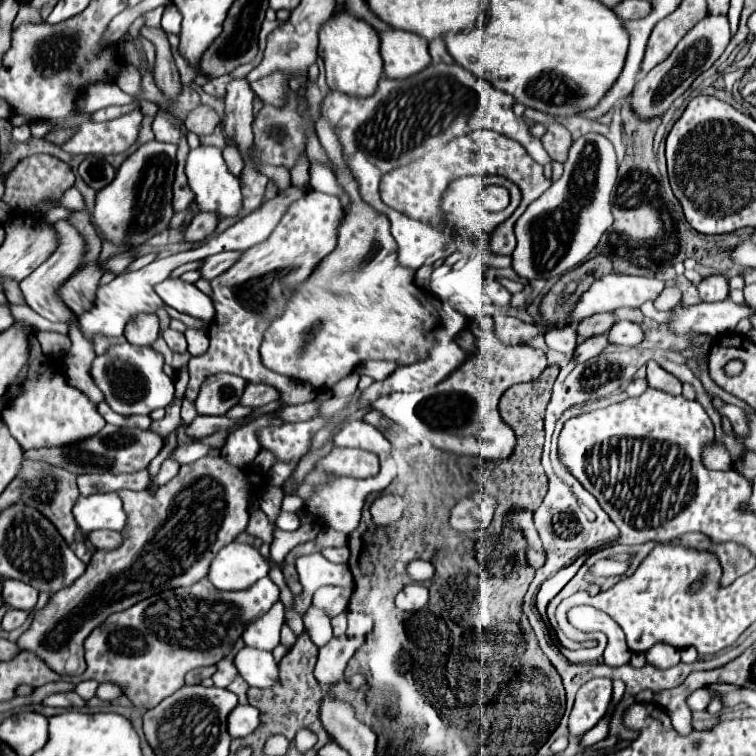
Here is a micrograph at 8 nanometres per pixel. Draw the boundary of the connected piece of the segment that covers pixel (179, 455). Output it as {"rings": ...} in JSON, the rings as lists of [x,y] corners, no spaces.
{"rings":[[[193,441],[193,443],[187,443],[187,445],[179,445],[175,451],[173,451],[173,459],[179,463],[179,465],[185,465],[185,463],[193,463],[197,461],[199,457],[207,455],[211,447],[207,447],[205,443],[201,441]]]}

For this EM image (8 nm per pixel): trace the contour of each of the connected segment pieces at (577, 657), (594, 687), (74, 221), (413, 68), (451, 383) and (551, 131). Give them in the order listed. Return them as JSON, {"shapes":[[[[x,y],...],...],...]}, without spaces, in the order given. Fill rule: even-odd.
{"shapes":[[[[599,633],[599,645],[593,649],[579,649],[579,651],[561,651],[569,661],[573,663],[581,663],[581,661],[597,661],[603,655],[603,649],[607,645],[607,637],[603,633]]],[[[591,679],[579,691],[569,715],[569,733],[575,737],[585,735],[607,713],[613,699],[611,679]]],[[[75,211],[71,213],[71,217],[67,219],[77,231],[79,235],[85,239],[85,255],[83,255],[83,263],[79,267],[79,271],[75,271],[71,275],[71,279],[63,281],[57,289],[57,295],[61,297],[61,301],[71,309],[71,311],[89,311],[95,299],[95,291],[97,291],[97,283],[101,279],[101,271],[97,265],[99,253],[101,253],[101,239],[97,237],[93,225],[91,225],[91,217],[89,213],[81,213]]],[[[399,29],[395,35],[381,35],[381,57],[387,79],[409,79],[431,65],[427,41]]],[[[485,319],[485,325],[477,325],[475,335],[479,353],[471,353],[445,381],[433,389],[383,395],[371,403],[371,409],[383,413],[411,433],[419,431],[421,437],[427,437],[441,451],[501,461],[513,453],[517,439],[513,429],[507,427],[499,415],[499,399],[511,385],[537,379],[547,367],[547,357],[541,349],[529,345],[503,347],[491,331],[491,319]]],[[[525,109],[523,117],[525,117],[527,121],[531,121],[531,123],[541,123],[541,125],[545,125],[547,131],[545,131],[545,135],[541,137],[541,143],[543,143],[545,151],[551,155],[551,159],[563,163],[563,161],[567,159],[567,151],[569,151],[569,147],[571,147],[571,143],[573,143],[571,133],[569,133],[559,121],[551,119],[549,115],[543,115],[543,113],[539,113],[539,111]]]]}

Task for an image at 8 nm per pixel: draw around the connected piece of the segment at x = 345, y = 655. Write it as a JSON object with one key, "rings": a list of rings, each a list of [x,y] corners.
{"rings":[[[333,637],[325,647],[319,649],[319,661],[315,667],[315,677],[325,687],[331,687],[339,679],[343,679],[343,671],[347,661],[353,657],[353,653],[361,647],[365,639],[363,637]]]}

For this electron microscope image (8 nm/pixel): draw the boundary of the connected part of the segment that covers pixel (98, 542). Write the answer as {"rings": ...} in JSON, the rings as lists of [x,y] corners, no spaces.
{"rings":[[[95,531],[91,533],[91,539],[95,549],[103,549],[103,551],[113,551],[119,549],[123,543],[123,535],[119,531]]]}

